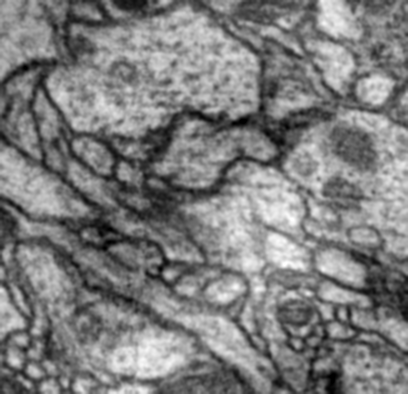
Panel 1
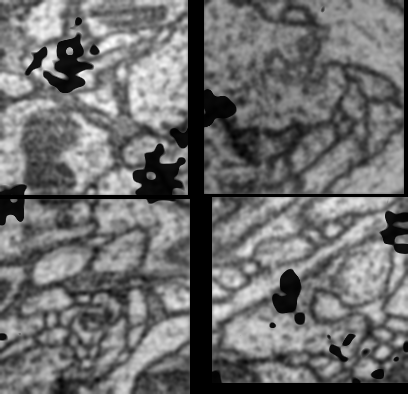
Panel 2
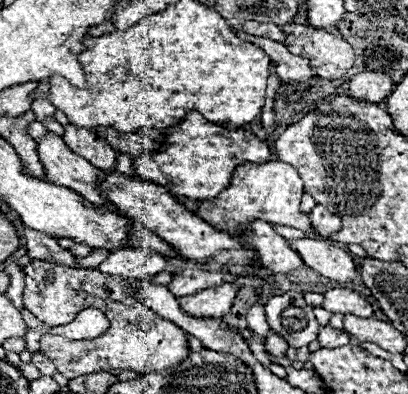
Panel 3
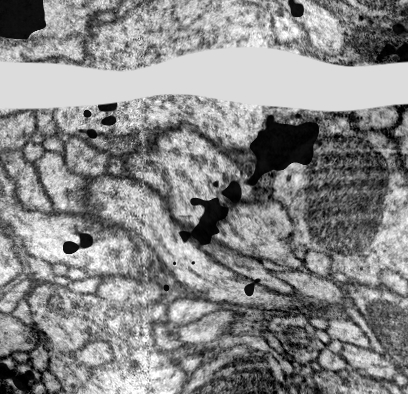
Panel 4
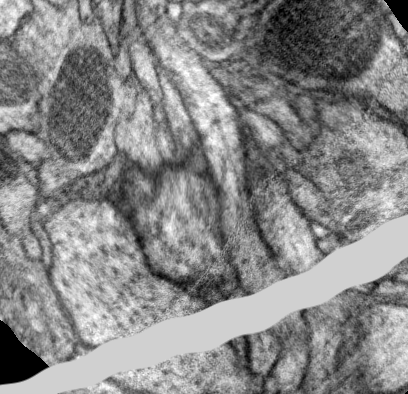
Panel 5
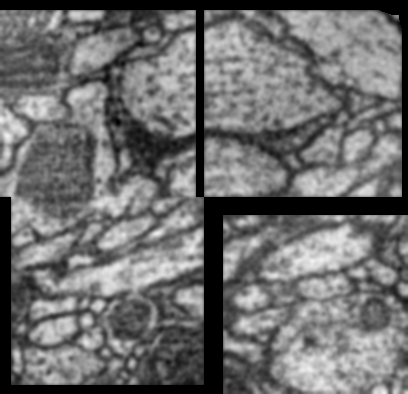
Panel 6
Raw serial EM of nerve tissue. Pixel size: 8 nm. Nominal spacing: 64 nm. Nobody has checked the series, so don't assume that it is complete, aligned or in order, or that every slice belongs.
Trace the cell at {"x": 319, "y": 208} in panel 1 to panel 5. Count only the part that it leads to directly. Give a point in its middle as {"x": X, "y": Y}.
{"x": 121, "y": 63}

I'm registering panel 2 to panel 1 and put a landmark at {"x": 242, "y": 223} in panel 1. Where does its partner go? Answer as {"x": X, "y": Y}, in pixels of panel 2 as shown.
{"x": 157, "y": 228}

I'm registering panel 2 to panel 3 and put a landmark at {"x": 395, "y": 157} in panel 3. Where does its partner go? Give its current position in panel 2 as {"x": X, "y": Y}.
{"x": 6, "y": 147}

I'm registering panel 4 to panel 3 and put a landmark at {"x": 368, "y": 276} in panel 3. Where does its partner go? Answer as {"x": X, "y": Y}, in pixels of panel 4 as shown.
{"x": 362, "y": 305}

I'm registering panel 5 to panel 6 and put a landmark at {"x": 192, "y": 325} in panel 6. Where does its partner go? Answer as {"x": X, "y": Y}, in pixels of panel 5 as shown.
{"x": 270, "y": 72}

